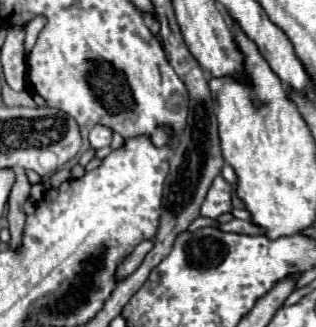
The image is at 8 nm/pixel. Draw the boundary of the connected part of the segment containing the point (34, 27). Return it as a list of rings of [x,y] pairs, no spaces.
[[[38,16],[36,20],[32,20],[32,22],[26,26],[26,38],[24,38],[24,52],[26,52],[26,54],[34,48],[36,38],[38,38],[42,26],[44,26],[44,18],[42,18],[42,16]]]

